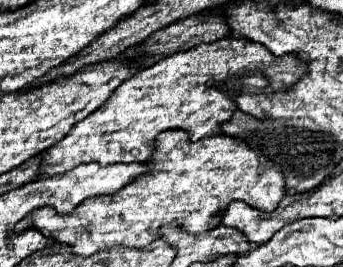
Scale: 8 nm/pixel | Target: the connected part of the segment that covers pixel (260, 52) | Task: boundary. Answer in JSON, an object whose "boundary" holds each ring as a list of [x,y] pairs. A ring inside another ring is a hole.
{"boundary":[[[223,37],[215,43],[201,43],[191,51],[183,51],[183,55],[159,59],[155,67],[139,71],[123,81],[97,111],[79,121],[55,147],[47,149],[41,155],[39,173],[55,175],[81,163],[99,163],[105,167],[115,163],[147,161],[153,151],[155,137],[167,129],[183,129],[189,133],[191,141],[215,135],[219,133],[219,123],[227,121],[237,109],[235,99],[231,93],[223,91],[221,85],[235,75],[255,71],[261,71],[271,81],[267,87],[269,93],[297,83],[297,79],[305,75],[307,65],[295,55],[275,57],[259,43],[233,37]]]}

